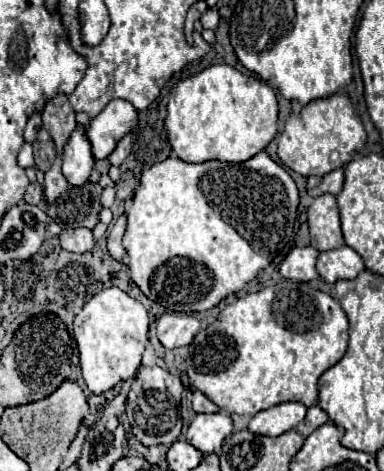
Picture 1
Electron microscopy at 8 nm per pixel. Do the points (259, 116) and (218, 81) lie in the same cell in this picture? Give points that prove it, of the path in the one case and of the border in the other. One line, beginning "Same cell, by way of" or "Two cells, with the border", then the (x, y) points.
Same cell, by way of (235, 117)

